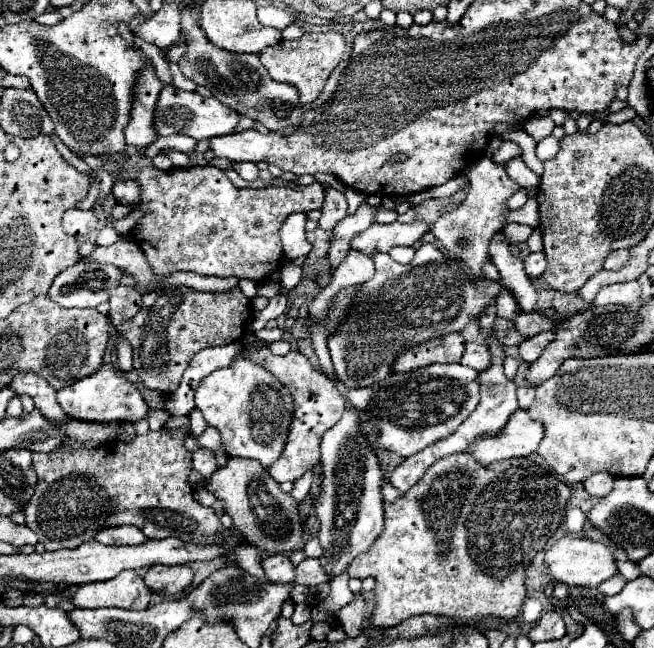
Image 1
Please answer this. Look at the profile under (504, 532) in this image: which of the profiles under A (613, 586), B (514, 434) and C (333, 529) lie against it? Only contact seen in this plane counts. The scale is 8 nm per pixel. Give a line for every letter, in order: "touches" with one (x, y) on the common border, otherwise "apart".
A: apart
B: touches (493, 461)
C: touches (383, 527)

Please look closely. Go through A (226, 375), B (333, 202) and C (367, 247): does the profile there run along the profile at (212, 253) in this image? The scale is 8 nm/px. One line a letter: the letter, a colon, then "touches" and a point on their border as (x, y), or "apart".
A: apart
B: touches (324, 198)
C: apart

